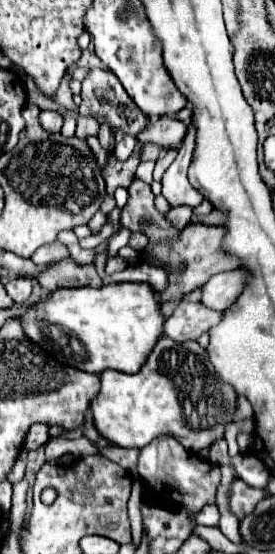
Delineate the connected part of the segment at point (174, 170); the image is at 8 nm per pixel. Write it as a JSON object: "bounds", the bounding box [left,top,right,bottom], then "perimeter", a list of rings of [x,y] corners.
{"bounds":[162,126,202,208],"perimeter":[[[188,126],[188,134],[178,150],[176,160],[172,162],[172,166],[164,172],[162,178],[162,196],[168,200],[170,208],[178,208],[178,206],[188,206],[188,208],[196,208],[202,204],[202,194],[198,194],[190,182],[188,182],[188,166],[192,160],[192,152],[194,152],[194,126]]]}

